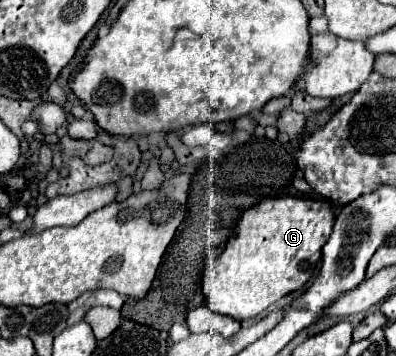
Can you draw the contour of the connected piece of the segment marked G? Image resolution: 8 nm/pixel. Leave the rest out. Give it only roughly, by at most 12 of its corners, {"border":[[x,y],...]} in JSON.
{"border":[[289,195],[245,211],[207,253],[189,331],[231,337],[307,285],[331,203]]}

